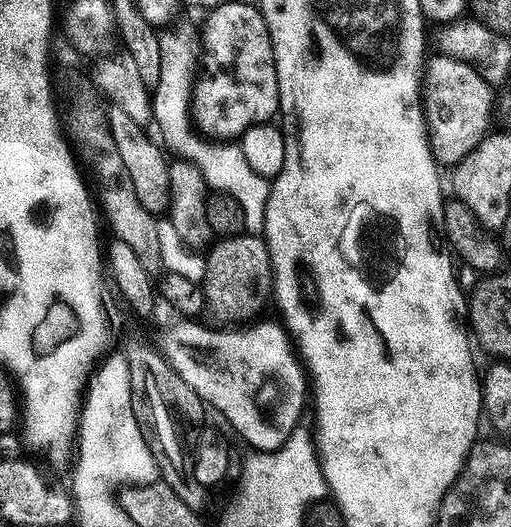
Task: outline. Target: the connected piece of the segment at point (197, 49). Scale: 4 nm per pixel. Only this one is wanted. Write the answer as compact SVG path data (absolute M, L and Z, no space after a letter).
M162 39L160 45L159 80L152 95L152 119L157 124L162 145L174 157L197 166L210 189L237 200L246 216L248 235L262 235L265 206L271 193L268 179L252 170L238 145L206 140L193 125L191 99L202 59L202 41L198 40L196 44L166 44Z

